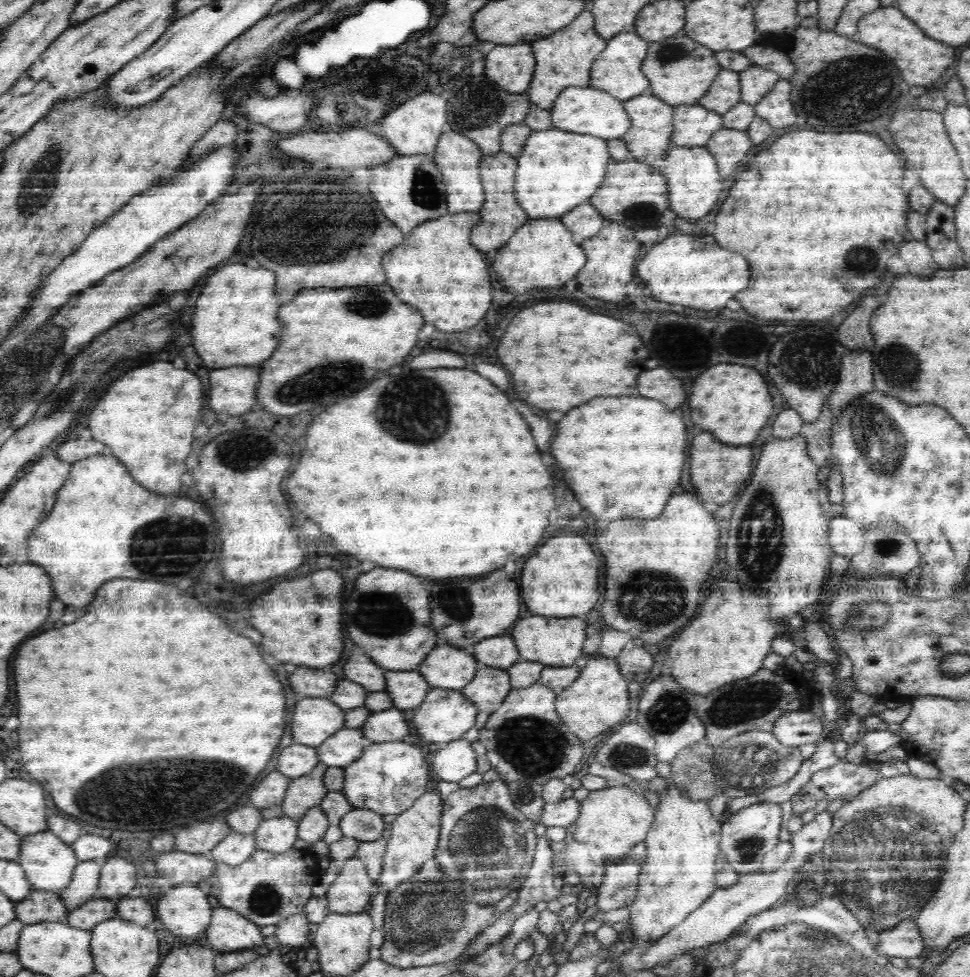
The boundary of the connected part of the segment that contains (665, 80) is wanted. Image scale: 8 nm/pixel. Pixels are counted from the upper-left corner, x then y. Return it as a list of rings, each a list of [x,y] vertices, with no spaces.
[[[684,33],[661,39],[660,42],[649,42],[648,54],[640,64],[640,70],[649,80],[648,92],[673,107],[697,104],[722,69],[713,50]]]

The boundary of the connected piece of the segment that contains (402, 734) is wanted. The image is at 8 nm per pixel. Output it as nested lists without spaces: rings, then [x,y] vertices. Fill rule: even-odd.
[[[388,708],[382,712],[372,711],[361,730],[368,742],[398,742],[408,736],[408,722],[404,719],[403,711]]]

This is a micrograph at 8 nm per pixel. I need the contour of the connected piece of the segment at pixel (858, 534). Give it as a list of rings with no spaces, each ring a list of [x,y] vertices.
[[[846,515],[831,517],[829,522],[829,543],[835,554],[852,557],[858,554],[866,539],[865,526]]]

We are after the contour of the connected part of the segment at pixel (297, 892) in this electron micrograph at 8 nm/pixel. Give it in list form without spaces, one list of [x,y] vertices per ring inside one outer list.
[[[296,847],[289,848],[288,851],[280,852],[280,854],[257,849],[239,866],[218,863],[216,871],[213,872],[213,876],[209,879],[212,886],[210,894],[216,897],[219,906],[235,910],[259,927],[270,926],[270,924],[276,925],[280,920],[284,920],[284,918],[288,918],[292,914],[303,914],[304,905],[312,898],[312,888],[317,883],[310,866],[306,864],[304,855],[305,852]]]

